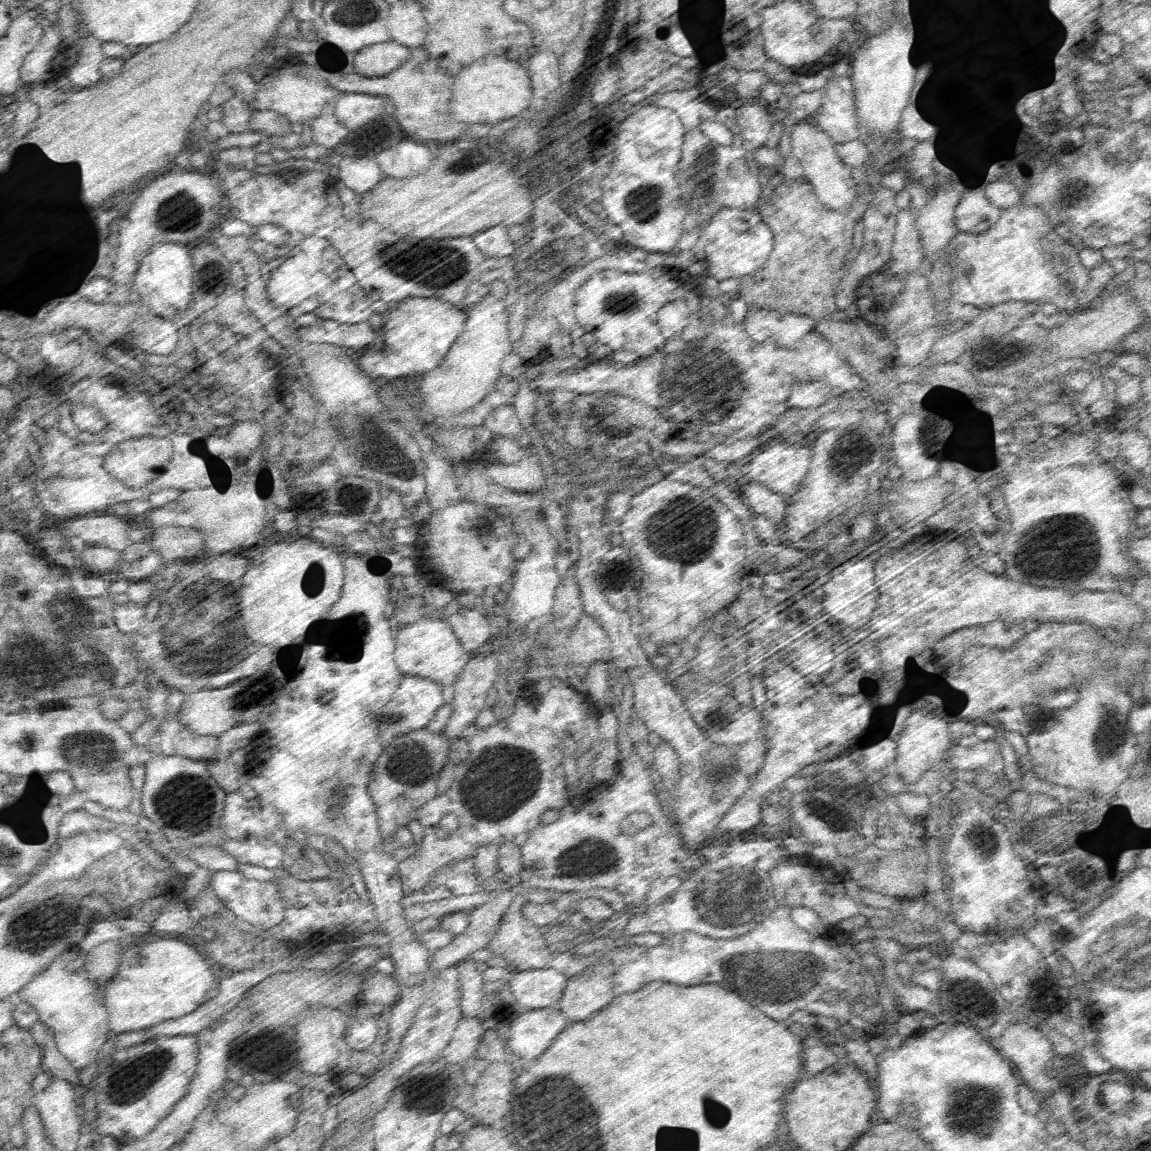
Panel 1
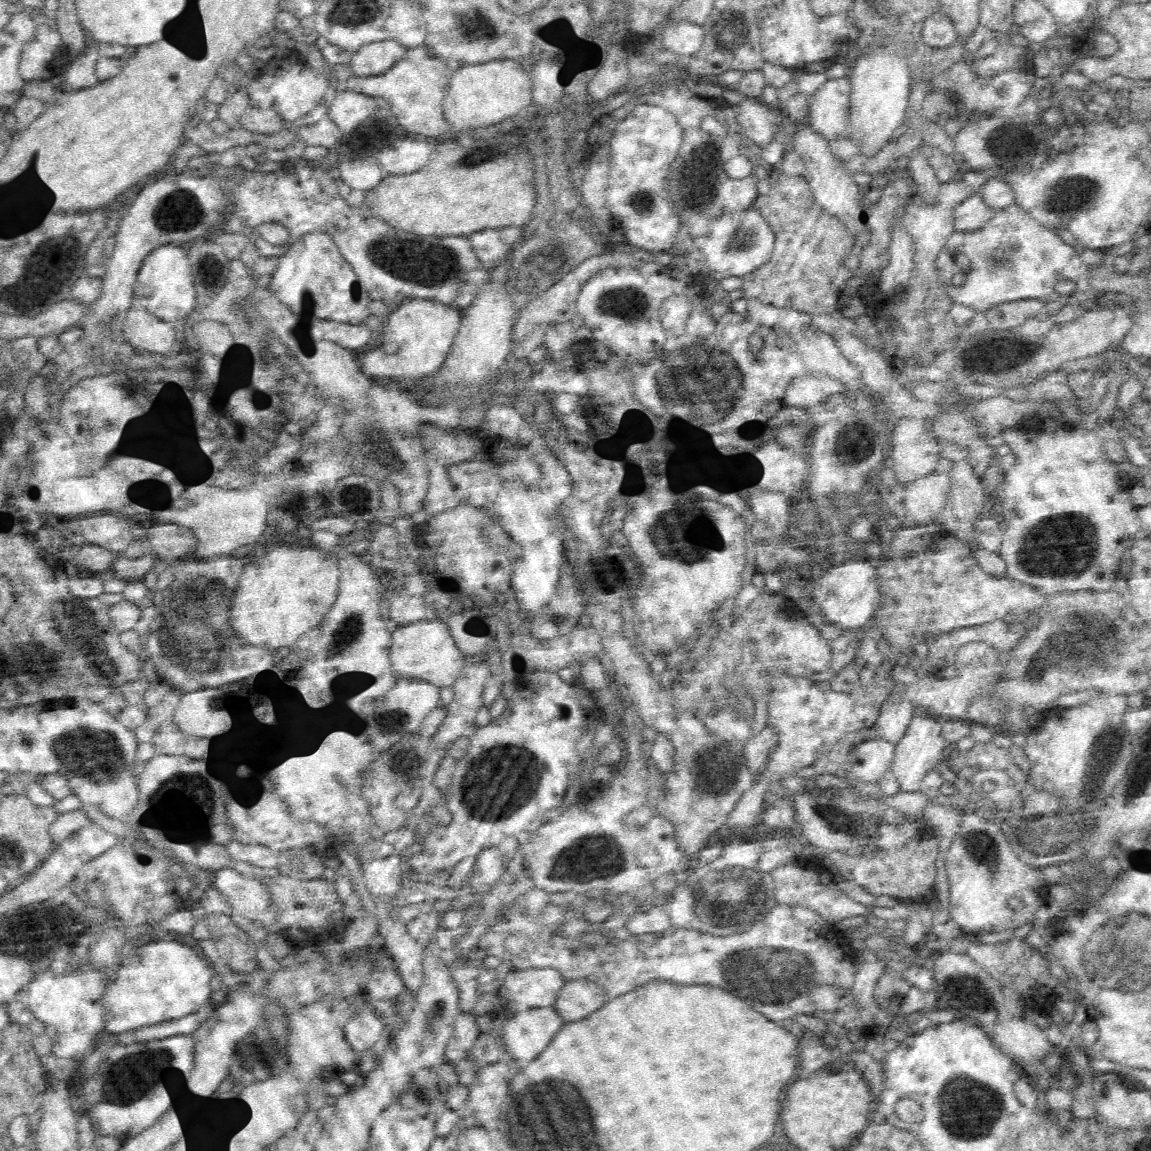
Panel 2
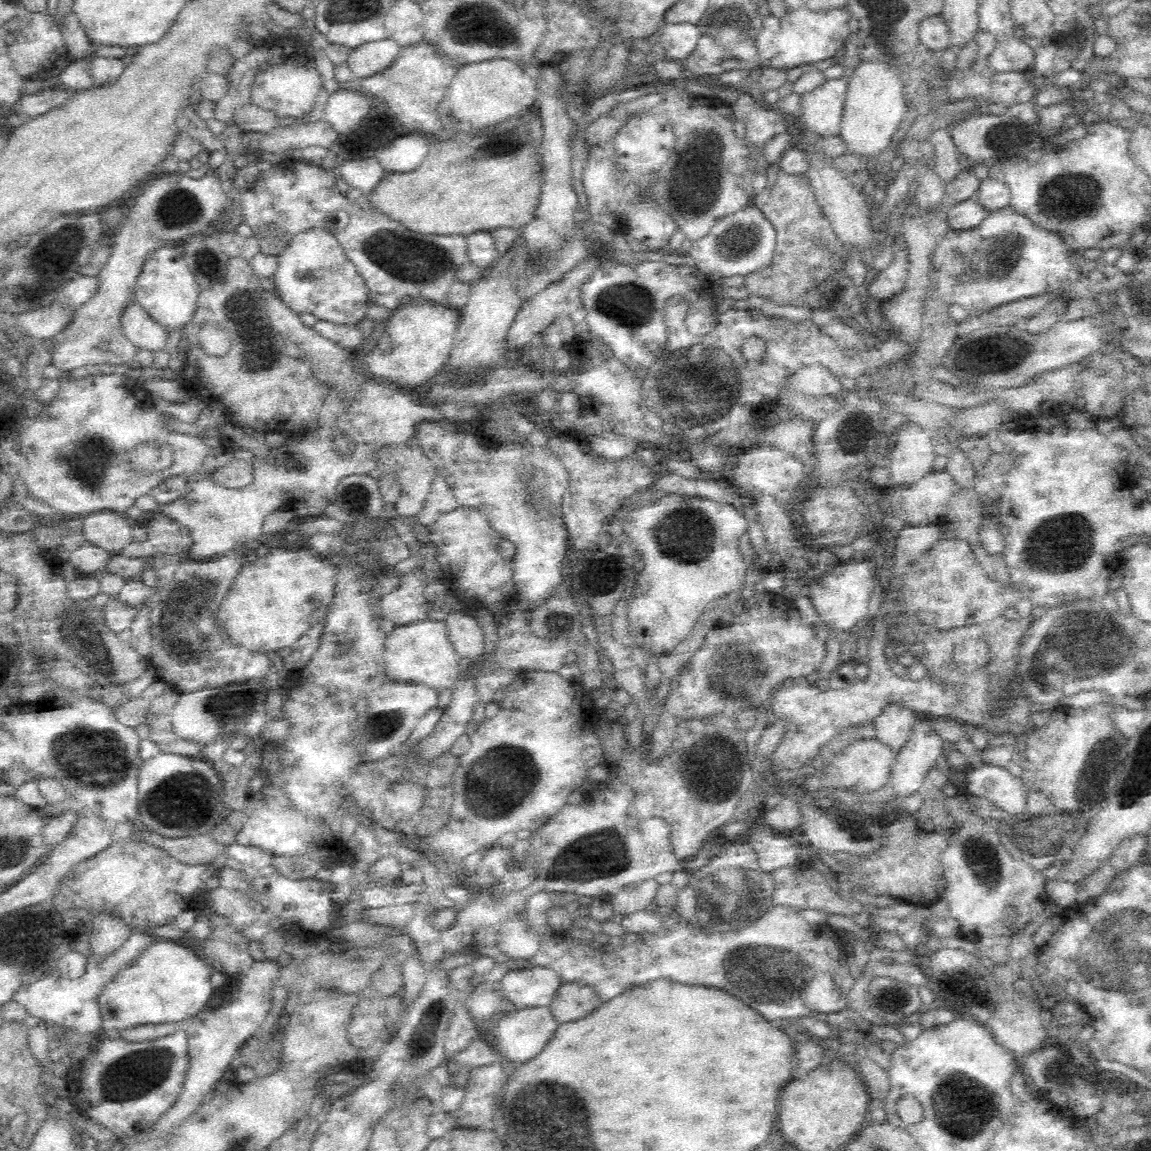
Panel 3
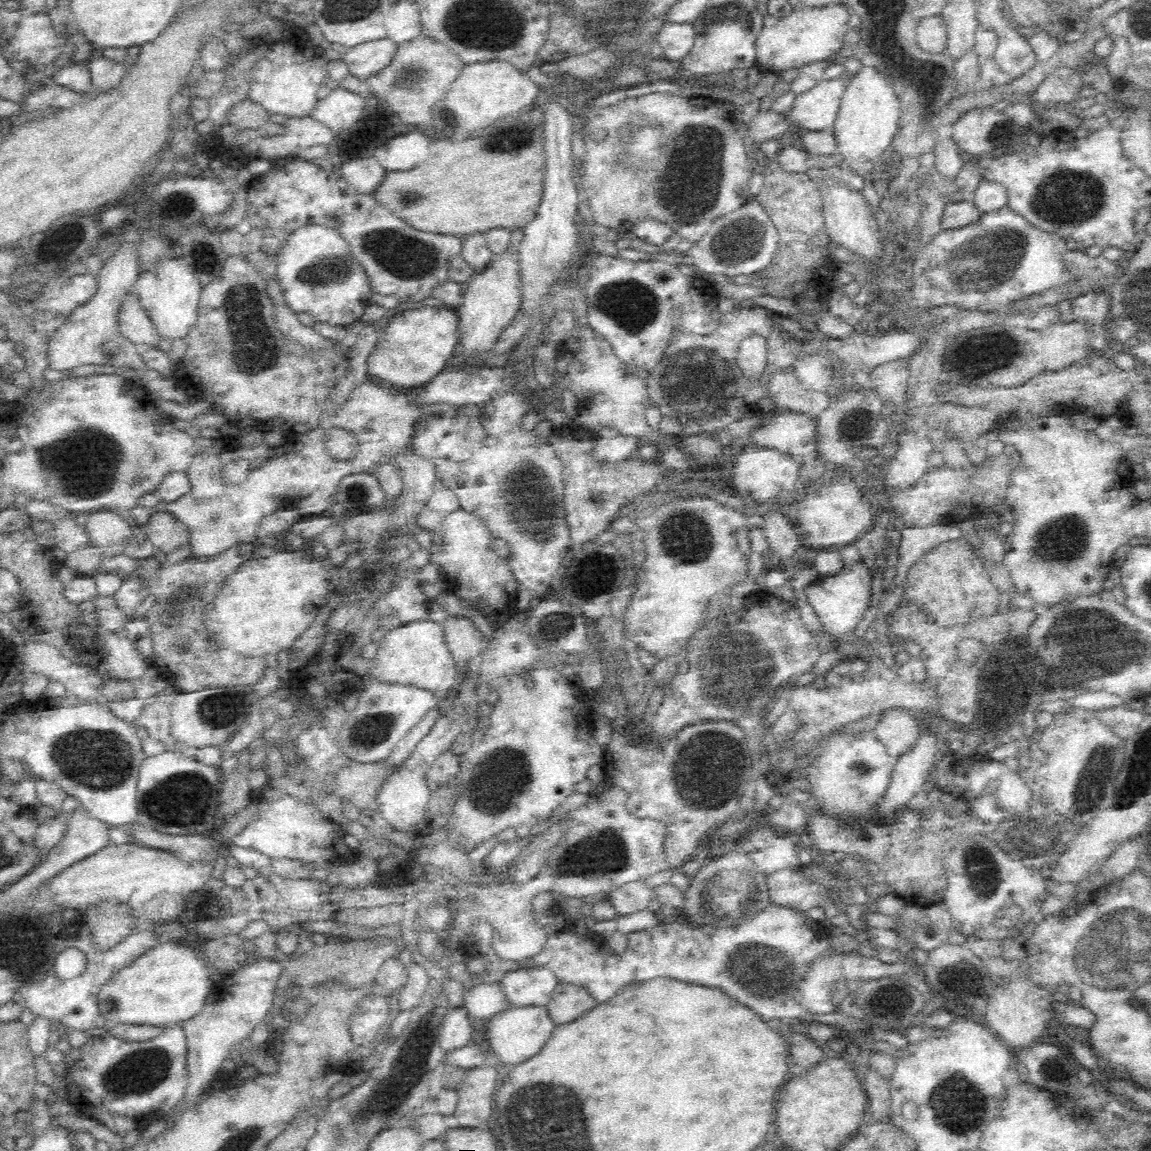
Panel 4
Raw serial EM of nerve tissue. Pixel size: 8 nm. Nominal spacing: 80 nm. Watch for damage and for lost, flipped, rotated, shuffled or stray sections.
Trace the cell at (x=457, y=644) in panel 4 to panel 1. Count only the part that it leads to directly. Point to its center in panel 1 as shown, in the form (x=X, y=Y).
(x=472, y=629)

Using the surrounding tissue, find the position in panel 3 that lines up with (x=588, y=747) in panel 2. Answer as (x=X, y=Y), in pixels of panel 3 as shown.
(x=588, y=747)

